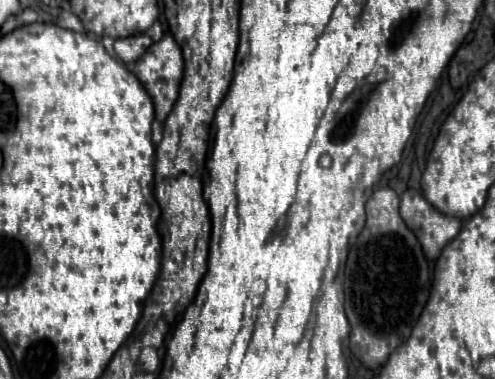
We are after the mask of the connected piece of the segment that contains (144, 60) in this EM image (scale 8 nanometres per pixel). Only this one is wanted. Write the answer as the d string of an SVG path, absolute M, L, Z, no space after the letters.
M166 33L162 41L154 43L152 49L148 49L148 53L136 61L134 73L154 101L156 121L164 123L178 99L180 81L184 75L182 53L172 35Z

